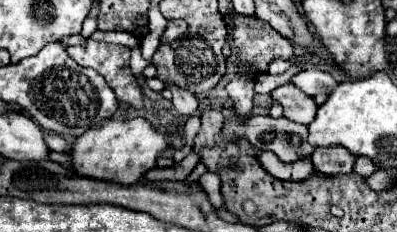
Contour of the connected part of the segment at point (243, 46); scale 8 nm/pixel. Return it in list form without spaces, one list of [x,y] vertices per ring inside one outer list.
[[[235,17],[233,37],[235,47],[239,51],[239,63],[265,73],[267,65],[275,57],[291,59],[293,45],[285,37],[281,37],[273,27],[263,27],[265,23],[257,17]]]

